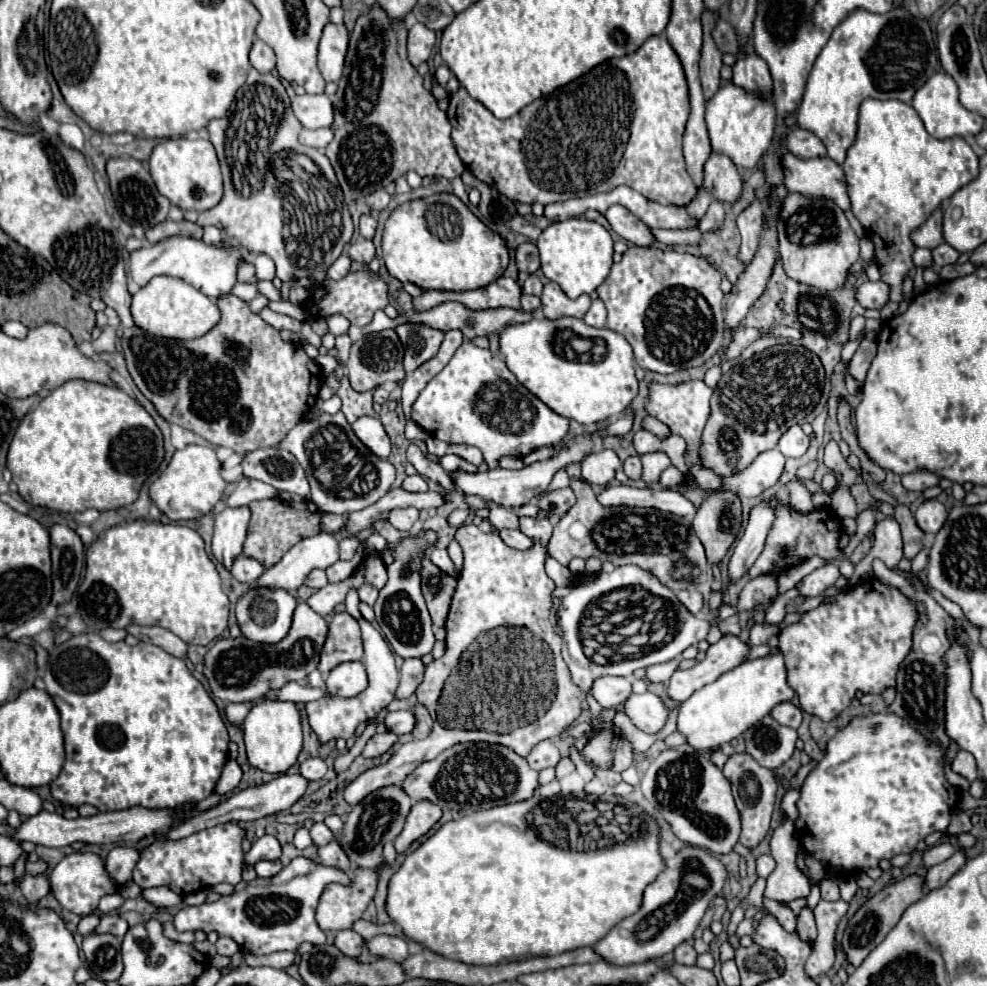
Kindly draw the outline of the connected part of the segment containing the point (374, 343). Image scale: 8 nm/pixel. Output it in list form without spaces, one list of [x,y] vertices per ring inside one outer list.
[[[385,329],[385,331],[379,331],[379,333],[369,333],[365,339],[355,341],[351,345],[351,355],[349,355],[349,361],[347,361],[347,371],[349,371],[349,381],[351,381],[353,389],[359,391],[359,393],[363,393],[367,389],[373,389],[373,387],[379,387],[385,381],[403,381],[405,379],[405,371],[403,371],[403,345],[401,345],[395,329]]]

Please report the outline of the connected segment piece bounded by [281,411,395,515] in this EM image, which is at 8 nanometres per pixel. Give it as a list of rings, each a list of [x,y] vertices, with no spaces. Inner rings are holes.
[[[341,411],[335,415],[321,413],[317,421],[297,423],[281,447],[291,451],[303,465],[311,485],[311,501],[325,513],[344,515],[377,503],[395,481],[395,467],[389,461],[375,457],[355,437]],[[339,465],[351,465],[351,471],[345,473],[345,481],[339,481]]]

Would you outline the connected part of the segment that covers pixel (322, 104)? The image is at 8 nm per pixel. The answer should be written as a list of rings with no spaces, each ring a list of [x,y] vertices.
[[[301,95],[291,101],[295,117],[301,121],[305,129],[331,127],[333,123],[333,107],[327,95]]]

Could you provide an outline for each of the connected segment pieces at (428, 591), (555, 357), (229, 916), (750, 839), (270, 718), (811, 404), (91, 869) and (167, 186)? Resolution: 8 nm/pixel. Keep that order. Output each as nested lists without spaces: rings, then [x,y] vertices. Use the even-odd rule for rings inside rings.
[[[423,559],[423,571],[421,571],[421,589],[433,619],[435,627],[443,627],[449,605],[453,599],[457,587],[457,579],[443,573],[439,567],[435,567],[429,559]]]
[[[561,317],[555,321],[531,319],[521,325],[505,327],[499,333],[499,337],[501,337],[499,341],[501,355],[505,357],[507,367],[515,373],[519,383],[525,385],[555,413],[567,419],[575,419],[577,423],[589,425],[589,423],[605,421],[613,415],[621,415],[639,391],[639,383],[635,377],[633,349],[623,335],[611,329],[595,329],[575,317]],[[565,331],[571,331],[579,337],[605,339],[607,343],[605,359],[599,363],[567,361],[565,355],[557,349],[557,337],[559,333],[565,333]]]
[[[297,857],[289,867],[271,879],[255,879],[251,883],[241,881],[235,891],[227,897],[221,897],[215,903],[203,903],[197,907],[183,907],[175,915],[175,929],[185,931],[217,931],[221,937],[231,937],[237,941],[241,951],[253,955],[267,955],[273,951],[297,951],[301,943],[323,945],[325,933],[315,923],[315,907],[323,889],[329,883],[349,885],[349,877],[335,867],[319,865]]]
[[[739,753],[727,759],[725,767],[723,767],[725,777],[731,781],[733,787],[733,797],[737,803],[737,809],[741,813],[741,843],[747,849],[755,849],[769,833],[769,823],[771,823],[771,815],[773,815],[773,805],[775,805],[775,793],[777,793],[777,781],[773,779],[773,771],[761,767],[759,763],[755,763],[747,753]]]
[[[263,701],[251,707],[243,723],[243,733],[245,733],[247,759],[255,769],[279,775],[285,773],[297,761],[303,735],[301,735],[299,713],[291,713],[291,711],[295,711],[295,705],[279,703],[279,701]]]
[[[789,343],[773,345],[753,355],[745,363],[731,367],[727,373],[721,375],[711,399],[711,417],[705,425],[699,443],[701,465],[713,469],[719,477],[731,477],[733,473],[747,469],[759,453],[769,451],[777,445],[785,429],[789,429],[795,423],[801,423],[815,409],[815,405],[821,399],[819,391],[823,389],[823,385],[825,385],[825,369],[821,365],[821,359],[813,351]]]
[[[71,853],[65,859],[61,859],[61,863],[53,869],[49,883],[51,883],[51,893],[61,903],[61,907],[77,915],[93,913],[99,905],[99,899],[105,893],[117,893],[117,887],[109,881],[105,873],[103,861],[93,853]]]
[[[187,137],[165,139],[157,143],[157,147],[153,149],[149,167],[157,191],[181,209],[205,211],[215,207],[223,197],[223,181],[217,153],[213,149],[213,143],[207,139],[187,139]]]

